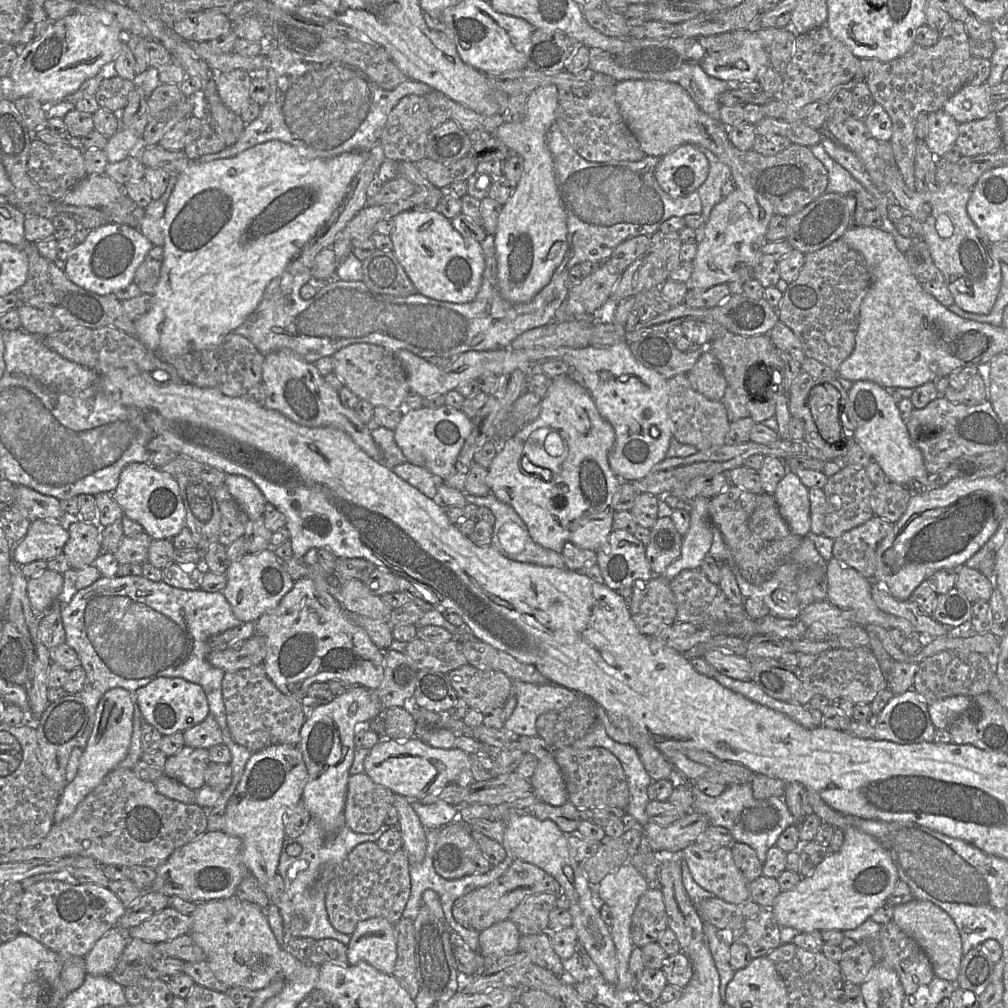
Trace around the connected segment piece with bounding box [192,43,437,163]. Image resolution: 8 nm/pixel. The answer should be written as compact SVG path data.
M279 43L278 47L275 50L272 49L271 47L270 53L268 53L266 56L268 58L268 67L264 69L263 71L261 71L260 75L254 75L254 76L266 77L270 85L269 99L265 103L265 105L262 106L262 110L258 118L245 126L241 136L239 137L237 142L234 143L233 145L227 146L225 149L217 153L202 155L200 158L196 160L192 160L192 161L196 161L197 163L204 163L204 162L214 161L218 159L234 157L255 145L262 144L270 140L279 140L281 142L288 143L296 147L298 151L302 155L306 156L307 158L332 158L340 154L343 154L346 152L352 152L352 151L360 151L360 152L367 153L371 150L373 145L379 141L381 132L387 122L390 112L393 110L393 108L399 103L399 101L403 97L406 97L408 95L425 96L431 91L437 91L437 90L433 90L433 88L431 88L427 84L418 82L415 80L407 80L406 82L399 84L396 88L392 90L384 90L381 87L379 87L377 84L375 84L373 81L371 81L364 73L341 61L335 60L334 58L330 58L330 57L305 56L303 54L290 50L289 48L287 48L285 45L281 43Z

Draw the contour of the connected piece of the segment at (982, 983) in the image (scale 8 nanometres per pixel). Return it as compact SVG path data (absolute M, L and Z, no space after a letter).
M982 945L972 948L961 960L959 988L971 990L979 996L992 983L994 966Z

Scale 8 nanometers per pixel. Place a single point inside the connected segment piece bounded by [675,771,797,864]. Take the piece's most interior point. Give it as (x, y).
(758, 823)

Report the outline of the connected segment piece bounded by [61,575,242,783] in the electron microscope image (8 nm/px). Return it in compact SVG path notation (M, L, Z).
M142 575L101 576L91 585L73 593L69 602L61 608L61 617L65 630L65 643L77 653L80 666L85 671L85 681L79 695L89 710L89 725L69 756L66 767L67 783L76 776L79 759L93 728L97 704L103 694L112 688L120 687L133 694L138 688L158 677L183 678L196 683L205 692L210 714L219 725L222 738L225 732L231 737L223 711L222 679L225 672L212 666L207 660L212 650L208 640L242 623L234 615L222 591L184 590L170 586L164 581L151 581Z

